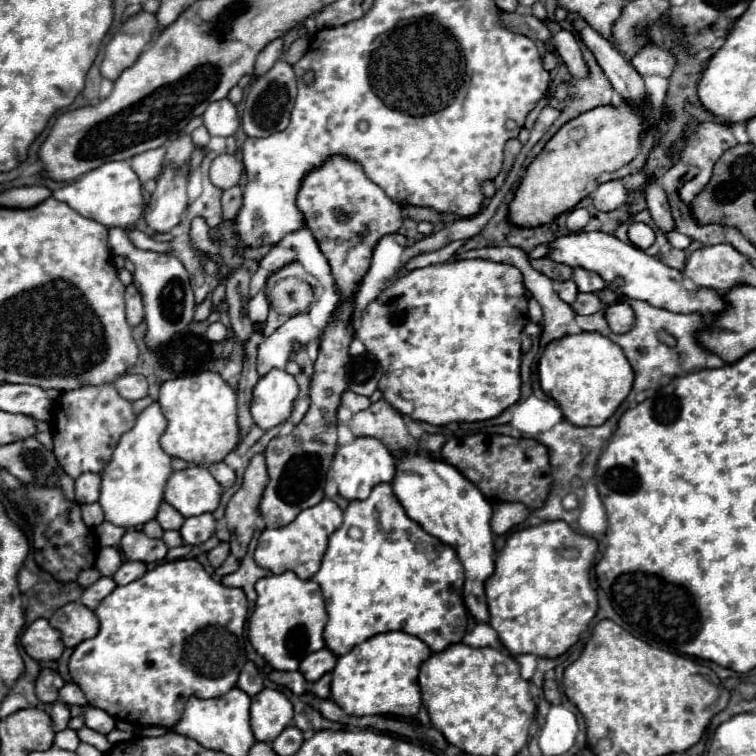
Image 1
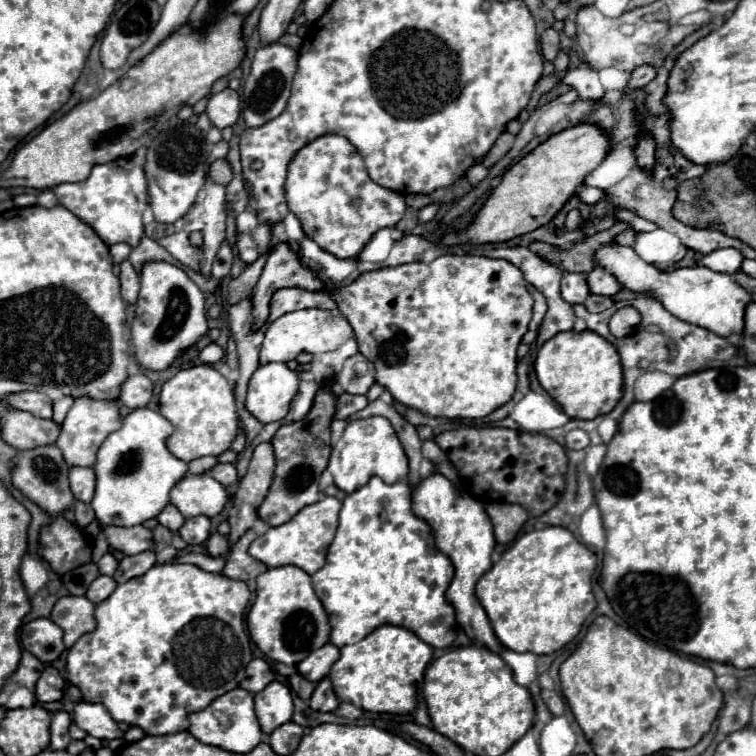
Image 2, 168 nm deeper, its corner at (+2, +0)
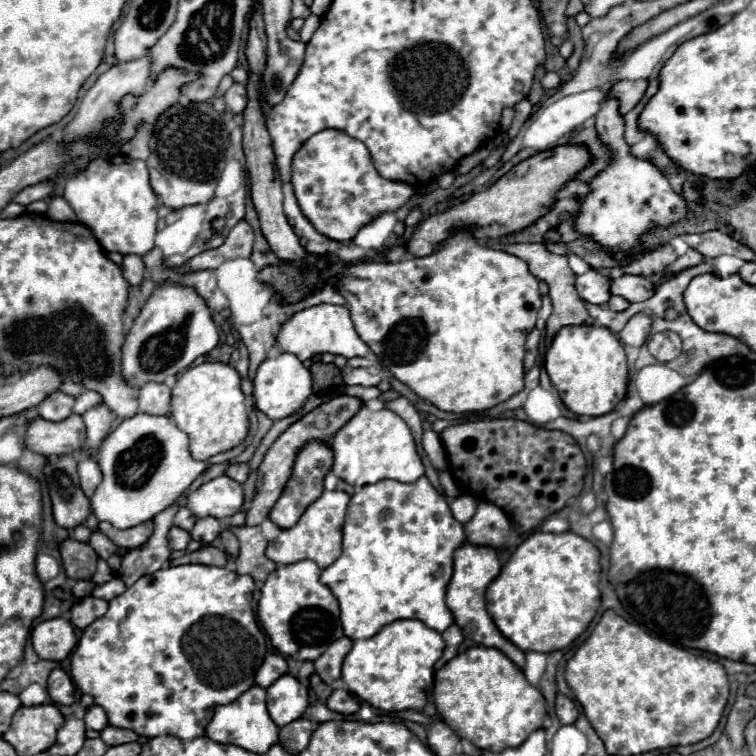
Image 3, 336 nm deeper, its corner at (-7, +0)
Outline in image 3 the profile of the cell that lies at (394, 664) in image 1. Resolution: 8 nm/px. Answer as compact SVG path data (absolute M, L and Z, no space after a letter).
M396 620L388 626L384 626L378 634L366 640L356 640L348 656L342 664L342 680L348 684L348 690L356 694L360 700L372 704L374 708L386 710L386 712L400 712L400 710L424 710L428 702L428 692L432 688L432 672L434 662L444 652L444 640L440 632L424 626L420 620Z

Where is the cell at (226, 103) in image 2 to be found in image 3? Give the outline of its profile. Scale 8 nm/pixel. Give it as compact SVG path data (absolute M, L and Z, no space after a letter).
M232 84L228 88L228 92L224 94L224 100L226 100L226 106L234 112L234 114L242 114L244 108L246 108L246 86L244 84Z

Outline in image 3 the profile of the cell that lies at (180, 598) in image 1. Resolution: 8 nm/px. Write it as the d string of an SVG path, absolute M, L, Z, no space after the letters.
M186 564L186 566L176 566L176 568L168 566L150 576L140 578L124 594L110 600L110 608L102 618L98 618L88 628L84 628L80 642L78 642L76 650L72 652L72 678L74 678L76 686L84 694L90 694L94 698L94 702L106 710L110 726L128 728L128 730L134 730L138 736L146 736L146 738L172 734L182 740L192 740L192 738L204 736L206 724L212 720L214 708L220 704L234 702L242 692L252 688L256 670L260 668L260 662L266 656L266 636L254 618L252 592L254 592L252 578L240 576L240 574L236 574L228 568L220 568L220 566L204 566L204 564Z

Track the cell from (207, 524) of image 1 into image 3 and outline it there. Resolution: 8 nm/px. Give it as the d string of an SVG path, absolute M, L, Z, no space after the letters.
M208 516L208 518L196 520L190 536L192 536L192 540L198 540L198 542L202 542L202 544L212 544L214 538L220 534L220 530L222 530L220 522L218 522L216 518L210 518L210 516Z

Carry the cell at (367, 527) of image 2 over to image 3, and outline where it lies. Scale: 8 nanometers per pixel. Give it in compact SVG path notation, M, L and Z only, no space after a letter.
M426 476L412 484L380 480L376 484L362 486L348 504L342 556L324 568L320 576L320 582L326 584L338 598L344 634L352 640L372 638L382 626L402 618L416 618L428 628L444 632L450 624L454 624L446 606L446 586L452 578L452 554L464 544L464 540L464 526L452 516L444 494L440 494Z

